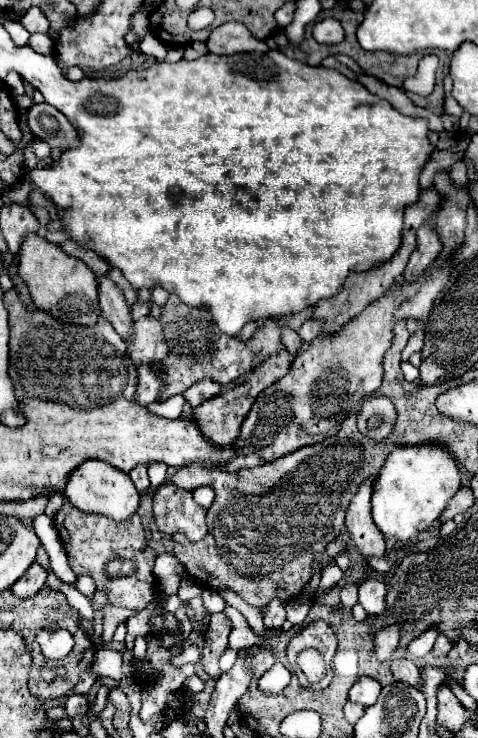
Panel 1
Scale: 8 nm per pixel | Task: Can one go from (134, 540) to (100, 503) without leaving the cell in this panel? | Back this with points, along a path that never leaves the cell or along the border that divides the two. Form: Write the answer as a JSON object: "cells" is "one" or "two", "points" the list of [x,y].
{"cells":"two","points":[[66,500],[70,501],[81,511],[108,516],[109,519],[117,521],[127,520],[136,513]]}

